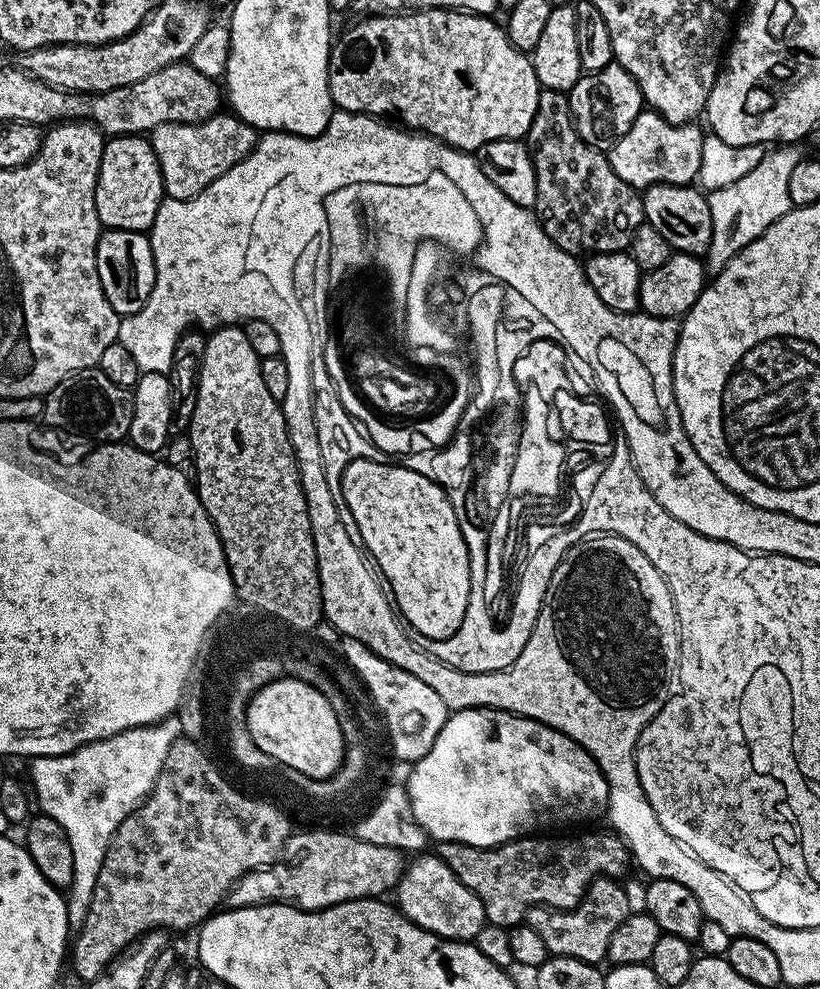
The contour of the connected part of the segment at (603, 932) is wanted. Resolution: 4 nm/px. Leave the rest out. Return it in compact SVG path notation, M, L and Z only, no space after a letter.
M600 876L588 887L577 908L553 910L539 906L531 908L526 917L530 930L536 931L546 942L546 950L554 956L578 958L587 964L599 965L608 955L610 938L614 938L614 930L626 922L630 914L628 908L628 892L619 879Z

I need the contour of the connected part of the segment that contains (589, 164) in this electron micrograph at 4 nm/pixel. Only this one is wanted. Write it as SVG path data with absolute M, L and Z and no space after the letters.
M541 88L538 110L534 114L534 122L530 122L526 143L534 162L534 174L538 178L538 198L534 211L548 237L562 250L573 254L631 249L634 230L646 223L641 193L614 174L607 155L601 149L590 146L580 137L572 122L572 111L565 93Z

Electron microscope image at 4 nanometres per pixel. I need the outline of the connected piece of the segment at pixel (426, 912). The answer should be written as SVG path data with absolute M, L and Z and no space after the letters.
M435 854L423 856L416 858L421 858L421 860L416 860L413 864L411 861L405 867L404 876L394 889L394 900L398 905L399 911L403 912L407 920L413 920L426 931L445 936L448 940L475 941L478 930L482 930L482 926L486 922L484 911L482 910L482 902L478 902L478 898L473 892L466 890L466 886L462 886L462 882L458 882L454 870L450 870L450 866L446 866L446 862L442 862L439 856Z

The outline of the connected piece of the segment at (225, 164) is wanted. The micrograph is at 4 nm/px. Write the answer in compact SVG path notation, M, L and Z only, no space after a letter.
M217 114L198 124L170 122L152 129L150 139L152 149L162 170L165 193L174 200L191 200L214 178L222 178L238 162L247 160L256 149L257 129L235 114Z

